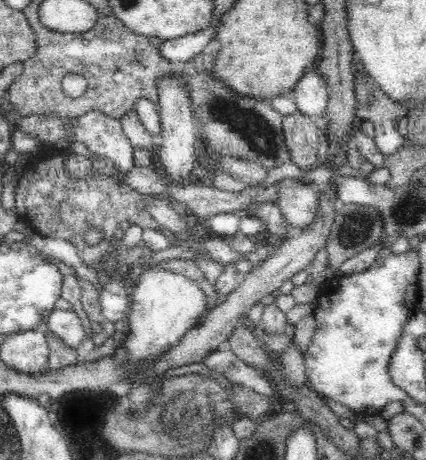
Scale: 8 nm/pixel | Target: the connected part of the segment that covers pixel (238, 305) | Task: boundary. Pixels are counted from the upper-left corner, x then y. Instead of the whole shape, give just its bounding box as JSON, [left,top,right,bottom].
[151,178,342,374]

